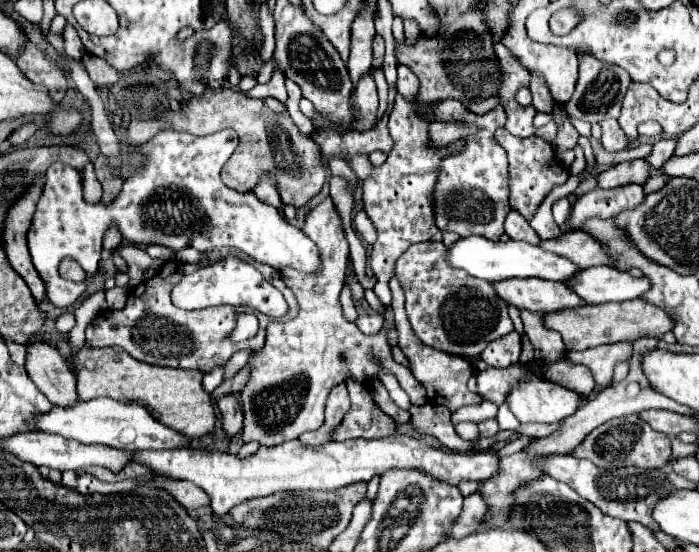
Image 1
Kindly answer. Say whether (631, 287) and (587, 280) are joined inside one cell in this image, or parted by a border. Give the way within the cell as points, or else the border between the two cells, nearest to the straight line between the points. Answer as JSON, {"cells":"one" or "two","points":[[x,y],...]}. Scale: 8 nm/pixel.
{"cells":"one","points":[[609,286]]}

